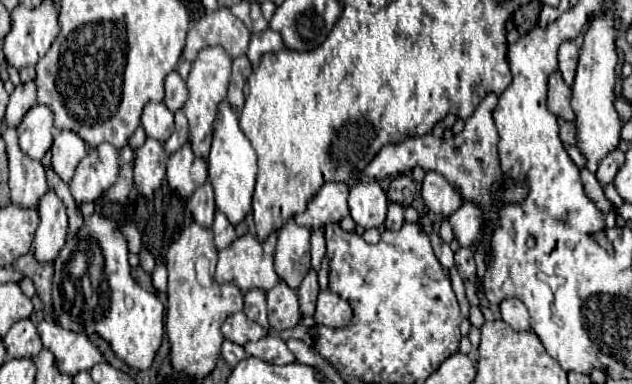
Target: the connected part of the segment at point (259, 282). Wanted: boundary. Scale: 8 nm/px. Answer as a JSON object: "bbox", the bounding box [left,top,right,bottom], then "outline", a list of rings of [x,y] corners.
{"bbox":[213,233,279,293],"outline":[[[271,233],[269,239],[265,243],[259,243],[257,237],[253,235],[243,235],[239,237],[237,241],[233,241],[227,249],[219,251],[219,263],[217,263],[217,269],[215,269],[215,275],[213,279],[217,283],[231,283],[231,273],[233,273],[233,283],[245,293],[253,287],[257,289],[263,289],[263,291],[269,291],[273,289],[273,285],[279,283],[279,277],[273,269],[273,253],[275,253],[275,241],[277,241],[277,233]]]}

